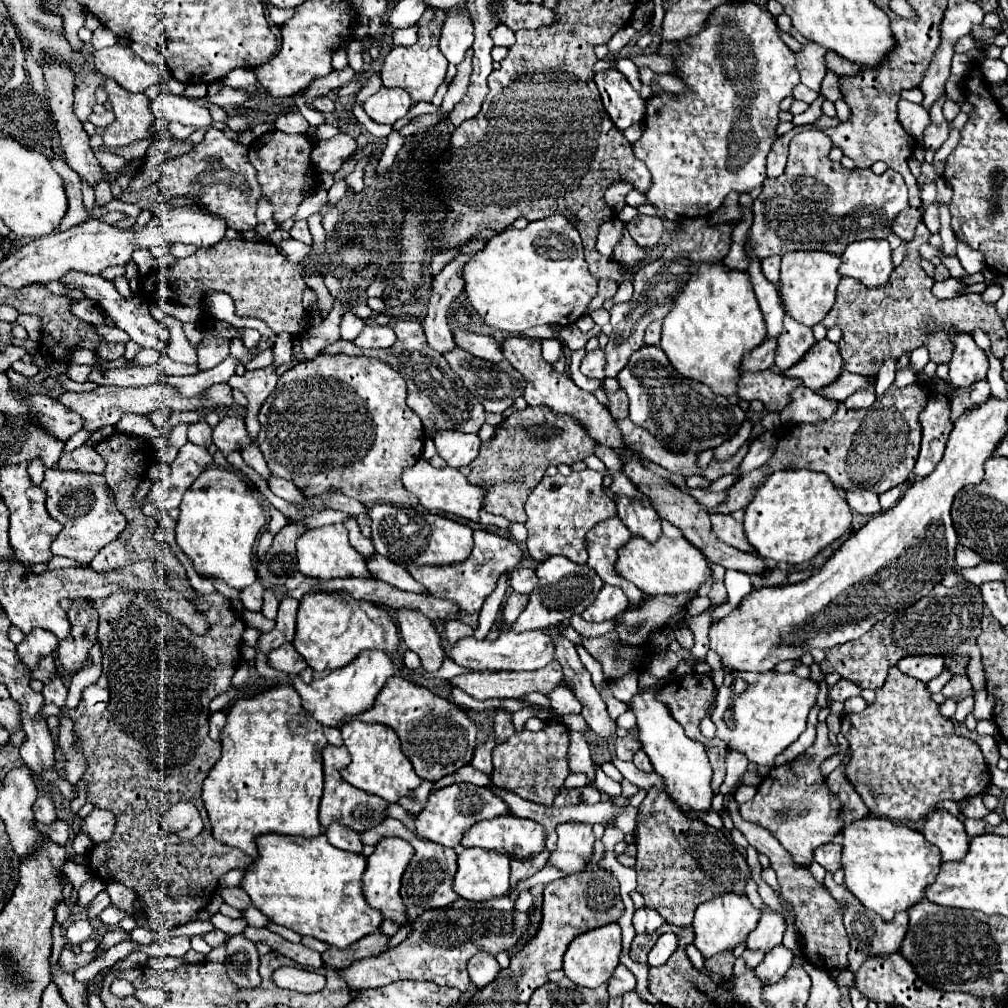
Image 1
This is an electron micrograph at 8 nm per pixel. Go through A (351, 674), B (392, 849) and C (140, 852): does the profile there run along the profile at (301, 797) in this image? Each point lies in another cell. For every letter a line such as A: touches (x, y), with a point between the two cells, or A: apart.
A: touches (302, 705)
B: apart
C: touches (207, 812)

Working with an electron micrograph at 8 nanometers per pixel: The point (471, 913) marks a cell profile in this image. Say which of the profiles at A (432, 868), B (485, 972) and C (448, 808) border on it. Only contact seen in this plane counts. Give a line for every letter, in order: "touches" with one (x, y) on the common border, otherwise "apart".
A: touches (434, 908)
B: touches (472, 956)
C: apart

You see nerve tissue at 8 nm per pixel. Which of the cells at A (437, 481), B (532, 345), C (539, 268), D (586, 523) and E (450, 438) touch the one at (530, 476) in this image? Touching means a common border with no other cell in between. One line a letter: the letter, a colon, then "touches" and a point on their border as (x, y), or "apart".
A: touches (477, 486)
B: touches (568, 414)
C: apart
D: touches (527, 498)
E: touches (477, 454)

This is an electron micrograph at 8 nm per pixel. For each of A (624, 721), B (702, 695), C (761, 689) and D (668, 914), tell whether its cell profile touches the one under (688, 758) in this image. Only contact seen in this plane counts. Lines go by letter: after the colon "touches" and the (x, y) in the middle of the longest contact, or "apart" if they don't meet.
A: touches (634, 715)
B: touches (686, 734)
C: apart
D: touches (685, 812)

